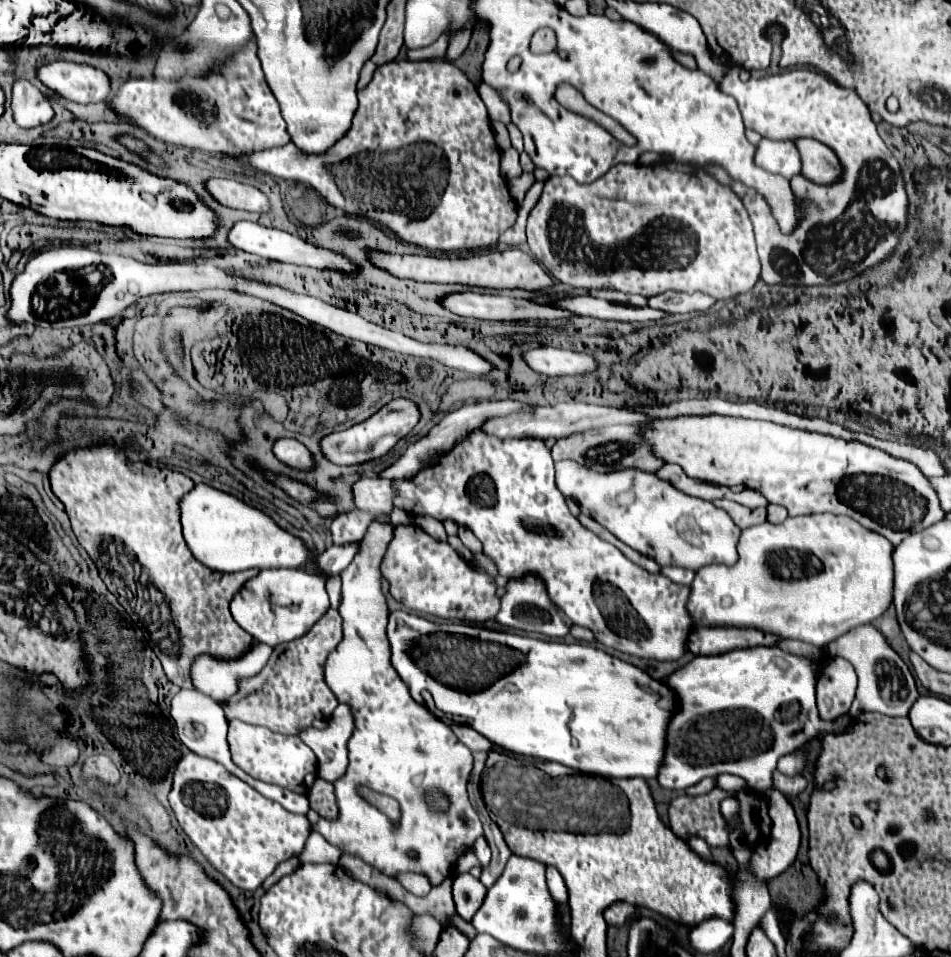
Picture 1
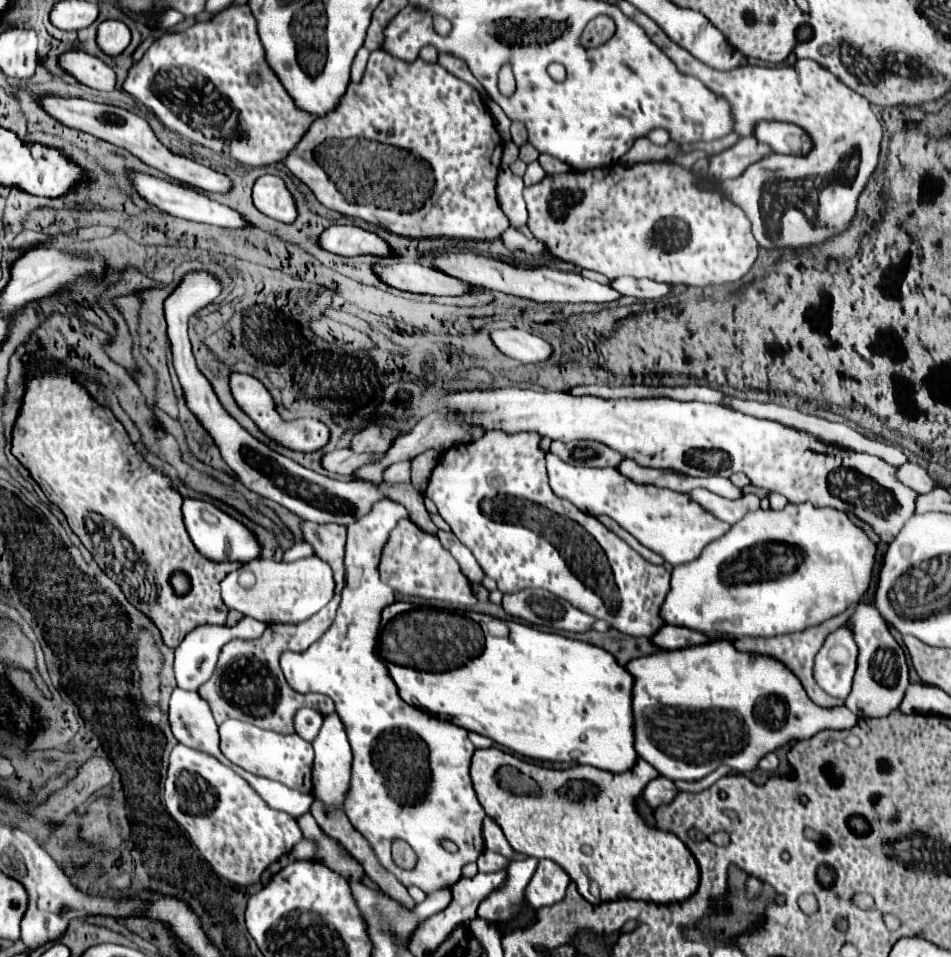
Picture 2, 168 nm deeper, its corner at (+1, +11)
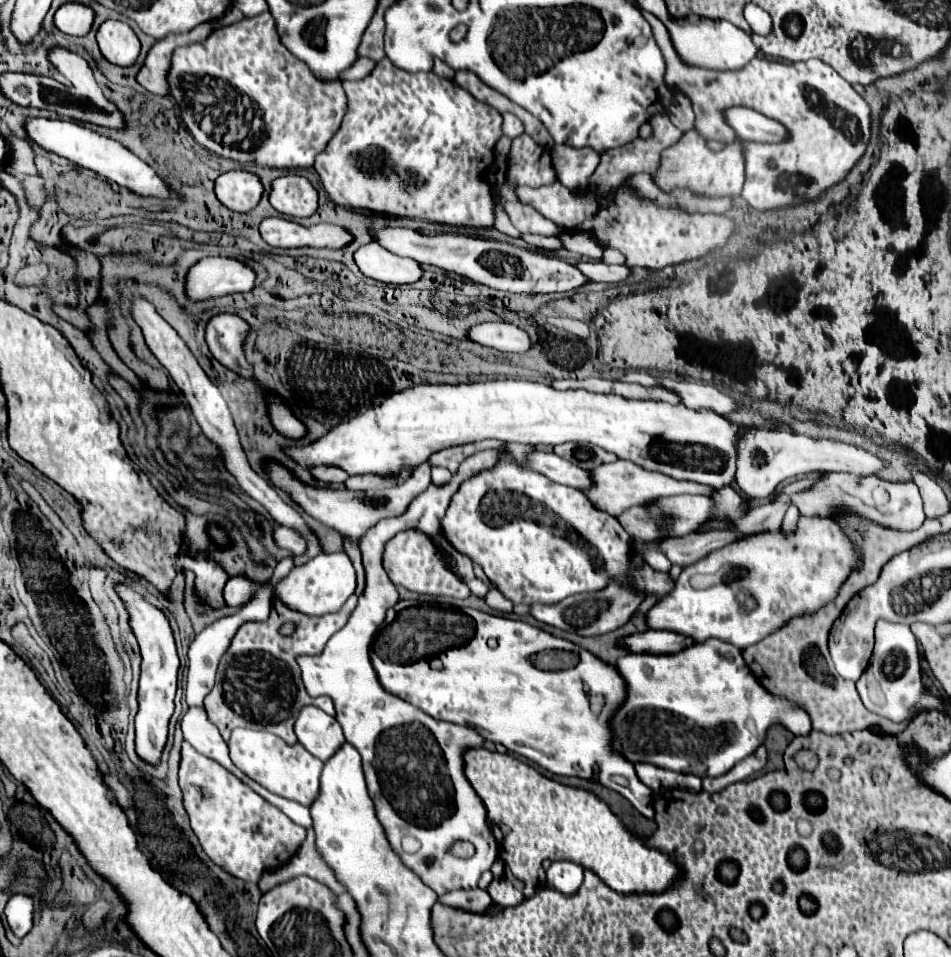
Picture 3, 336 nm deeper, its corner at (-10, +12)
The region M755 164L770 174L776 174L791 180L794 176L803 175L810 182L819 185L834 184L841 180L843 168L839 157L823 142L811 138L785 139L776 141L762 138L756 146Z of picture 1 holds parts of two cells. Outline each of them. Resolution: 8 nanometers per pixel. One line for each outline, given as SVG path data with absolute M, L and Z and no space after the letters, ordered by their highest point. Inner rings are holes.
M762 138L756 146L755 164L763 171L783 176L789 181L802 175L802 159L794 139L776 141Z
M811 138L794 139L802 159L802 175L819 185L834 184L841 180L843 168L839 157L823 142Z

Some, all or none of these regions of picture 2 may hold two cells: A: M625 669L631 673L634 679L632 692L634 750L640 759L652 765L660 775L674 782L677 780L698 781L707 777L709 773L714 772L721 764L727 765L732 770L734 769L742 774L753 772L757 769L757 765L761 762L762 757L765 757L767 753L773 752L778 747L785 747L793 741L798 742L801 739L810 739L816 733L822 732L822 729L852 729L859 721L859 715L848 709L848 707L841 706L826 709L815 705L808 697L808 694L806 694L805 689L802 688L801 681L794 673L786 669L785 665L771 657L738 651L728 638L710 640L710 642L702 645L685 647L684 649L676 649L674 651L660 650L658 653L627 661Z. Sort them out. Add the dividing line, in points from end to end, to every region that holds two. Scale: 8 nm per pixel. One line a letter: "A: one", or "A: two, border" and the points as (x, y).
A: one

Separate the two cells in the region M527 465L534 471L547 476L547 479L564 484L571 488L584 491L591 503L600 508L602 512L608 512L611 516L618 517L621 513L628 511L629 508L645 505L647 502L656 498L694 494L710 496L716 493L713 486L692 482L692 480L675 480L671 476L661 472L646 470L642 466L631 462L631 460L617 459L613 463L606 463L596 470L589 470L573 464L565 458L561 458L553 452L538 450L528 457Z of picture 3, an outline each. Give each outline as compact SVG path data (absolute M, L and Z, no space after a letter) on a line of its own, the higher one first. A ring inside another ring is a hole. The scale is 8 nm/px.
M538 450L528 457L527 465L534 471L547 476L547 479L571 488L589 491L596 485L592 471L581 468L553 452Z
M617 459L613 463L606 463L601 467L592 470L592 476L596 485L589 491L584 491L591 503L600 508L602 512L608 512L611 516L618 517L621 513L628 511L629 508L645 505L647 502L656 498L694 494L710 496L716 493L713 486L692 482L692 480L675 480L671 476L661 472L646 470L642 466L631 462L631 460Z

